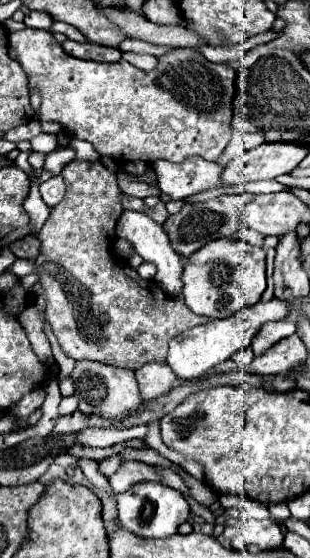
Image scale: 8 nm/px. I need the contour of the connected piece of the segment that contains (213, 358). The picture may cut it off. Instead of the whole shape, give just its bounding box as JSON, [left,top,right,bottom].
[168,297,290,379]

